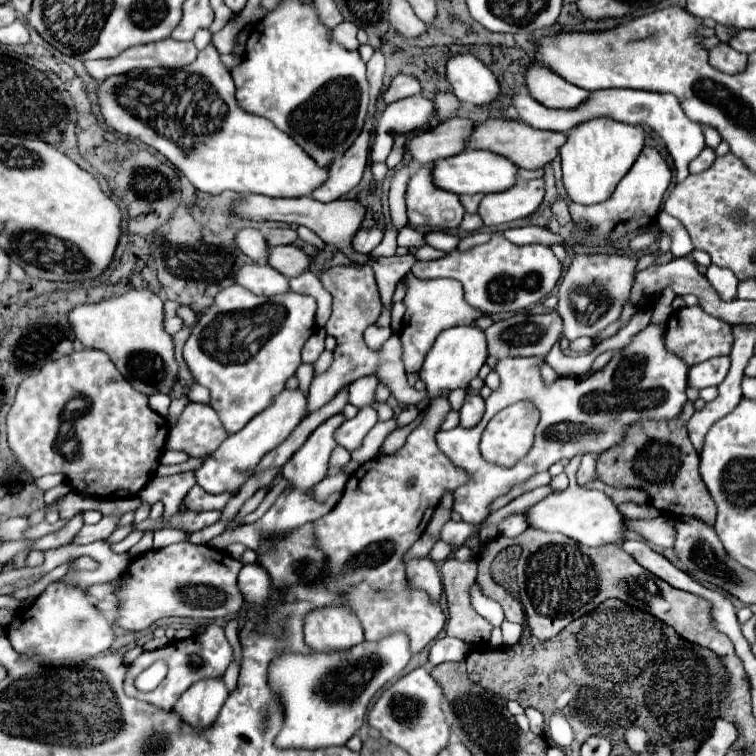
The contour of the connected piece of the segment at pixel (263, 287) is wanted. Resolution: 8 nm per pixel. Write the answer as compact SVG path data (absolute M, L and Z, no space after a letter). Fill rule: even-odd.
M250 264L240 268L240 272L234 274L234 280L252 290L254 294L262 294L262 296L276 296L276 294L284 294L290 290L288 286L288 278L280 272L276 272L276 268L272 268L270 264Z

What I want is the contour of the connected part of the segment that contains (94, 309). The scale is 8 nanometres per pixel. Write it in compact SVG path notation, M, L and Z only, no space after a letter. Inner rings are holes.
M130 290L122 296L100 300L98 304L80 304L68 314L68 320L76 338L86 348L104 350L138 392L146 396L156 392L170 394L178 376L178 362L172 336L164 330L162 300L154 292Z

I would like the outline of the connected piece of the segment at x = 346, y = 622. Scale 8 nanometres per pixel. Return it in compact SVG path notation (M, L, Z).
M330 604L306 614L304 638L310 648L332 652L360 644L364 630L346 604Z

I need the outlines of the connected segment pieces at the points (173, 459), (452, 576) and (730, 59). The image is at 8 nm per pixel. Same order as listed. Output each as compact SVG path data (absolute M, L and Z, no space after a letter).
M164 450L164 454L162 454L162 458L160 458L160 462L162 464L182 464L184 460L188 460L190 456L188 454L180 454L180 452L172 452L172 450Z
M448 558L442 566L442 584L444 584L444 592L448 598L448 612L450 612L450 620L446 624L446 634L452 638L460 638L472 646L486 646L490 640L490 632L492 632L492 624L488 620L484 620L470 604L470 596L468 596L468 586L472 586L472 578L476 578L476 560L468 560L468 562L460 562L456 558Z
M720 42L718 46L708 50L708 64L712 64L712 68L718 68L724 74L742 74L746 68L746 60L748 56L736 52L726 42Z

